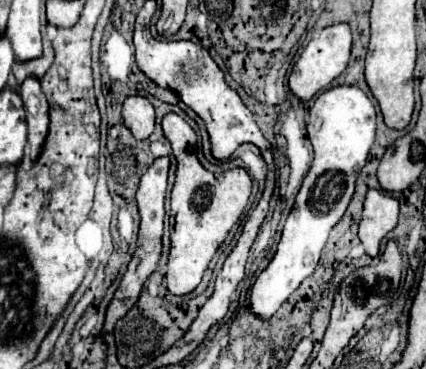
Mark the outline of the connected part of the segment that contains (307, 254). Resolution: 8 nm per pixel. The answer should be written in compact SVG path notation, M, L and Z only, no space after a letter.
M334 86L316 98L314 106L310 108L308 122L308 138L314 146L314 160L296 196L294 208L286 218L278 250L268 268L256 278L252 286L250 308L256 316L270 318L318 266L320 252L328 240L330 230L342 220L352 200L356 178L368 160L374 136L376 108L358 86Z

